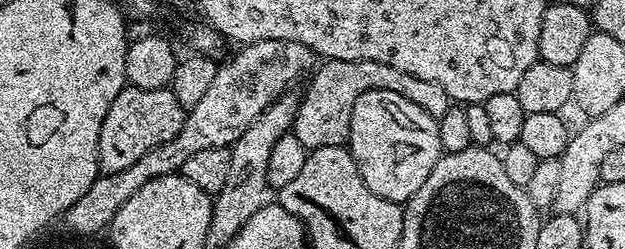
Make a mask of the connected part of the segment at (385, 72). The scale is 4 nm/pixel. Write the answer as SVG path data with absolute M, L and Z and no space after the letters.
M328 59L317 64L316 70L309 76L309 79L310 84L307 85L306 92L304 90L301 92L296 121L292 128L292 134L307 149L340 147L349 140L352 109L360 93L395 91L400 93L400 97L408 97L412 105L420 105L420 109L424 109L428 117L436 120L444 117L444 113L448 113L452 105L448 93L444 93L440 85L432 81L420 81L420 77L400 73L400 69L392 69L392 65L380 65L380 61Z

